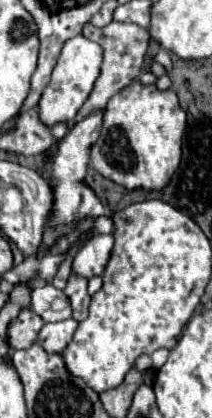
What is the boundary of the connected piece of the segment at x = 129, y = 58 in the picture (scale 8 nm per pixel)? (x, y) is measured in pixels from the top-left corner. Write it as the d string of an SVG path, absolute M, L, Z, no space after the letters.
M110 22L104 28L96 28L92 24L86 24L82 34L102 46L102 50L104 50L104 62L102 62L102 72L100 72L100 76L98 76L98 80L94 84L94 90L92 90L90 98L84 102L84 106L80 108L80 112L76 114L76 118L68 122L68 130L74 124L78 124L80 120L84 120L86 116L94 114L96 110L102 110L104 104L116 92L120 92L120 88L126 88L134 78L140 76L140 68L142 68L142 62L144 62L144 54L146 54L148 42L150 42L146 28L140 28L136 24L124 24L124 22Z

